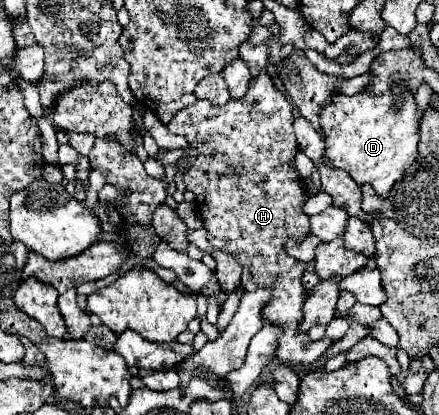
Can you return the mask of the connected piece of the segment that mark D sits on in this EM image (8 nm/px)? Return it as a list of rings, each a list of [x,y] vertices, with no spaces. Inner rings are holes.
[[[357,93],[353,97],[347,95],[335,95],[331,97],[329,105],[325,105],[319,111],[319,127],[325,137],[325,161],[329,167],[345,169],[355,183],[359,185],[371,185],[377,195],[387,197],[393,183],[403,177],[405,167],[413,165],[417,161],[417,143],[419,143],[419,109],[415,103],[415,97],[411,93],[405,95],[405,101],[401,105],[401,111],[393,107],[391,93],[383,95],[371,95],[371,93]]]

